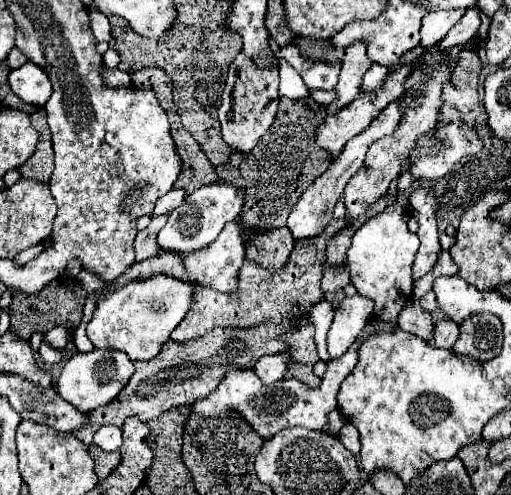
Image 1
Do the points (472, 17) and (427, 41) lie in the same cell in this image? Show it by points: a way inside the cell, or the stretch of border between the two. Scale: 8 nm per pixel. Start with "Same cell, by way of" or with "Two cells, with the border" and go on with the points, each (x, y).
Two cells, with the border (439, 45), (439, 43), (442, 41), (442, 38), (445, 38), (446, 34), (448, 34), (448, 32), (462, 19), (462, 16), (465, 14), (465, 11)

